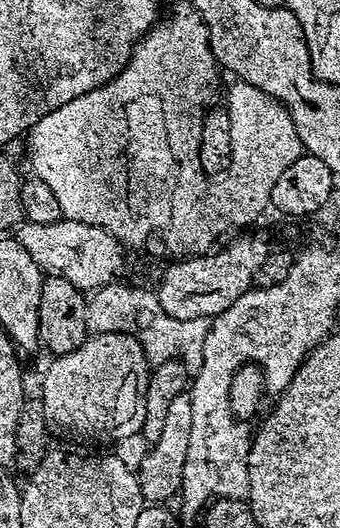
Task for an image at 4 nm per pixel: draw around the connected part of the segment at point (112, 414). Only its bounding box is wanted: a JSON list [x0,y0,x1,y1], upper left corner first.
[38,333,152,443]

